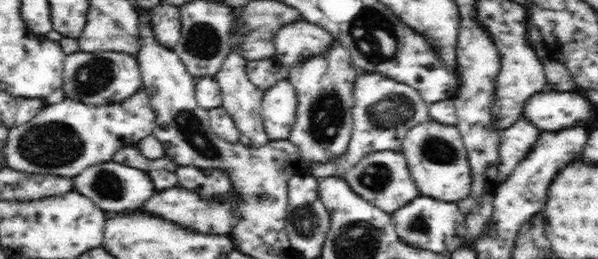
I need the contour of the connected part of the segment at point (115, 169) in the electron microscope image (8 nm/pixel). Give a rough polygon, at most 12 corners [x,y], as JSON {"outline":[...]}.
{"outline":[[113,161],[89,166],[73,189],[111,213],[155,193],[146,171]]}

